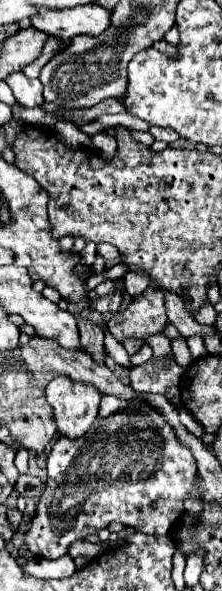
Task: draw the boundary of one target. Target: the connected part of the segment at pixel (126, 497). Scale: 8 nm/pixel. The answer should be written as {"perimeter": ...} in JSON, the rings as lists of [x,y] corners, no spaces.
{"perimeter":[[[104,395],[94,425],[76,439],[58,437],[46,461],[48,481],[46,489],[30,519],[30,531],[26,531],[26,549],[42,559],[58,559],[68,553],[74,541],[106,529],[118,521],[126,527],[146,535],[168,535],[174,523],[184,513],[184,495],[194,481],[196,461],[190,449],[182,445],[174,433],[174,427],[146,401],[124,401],[112,395]]]}

